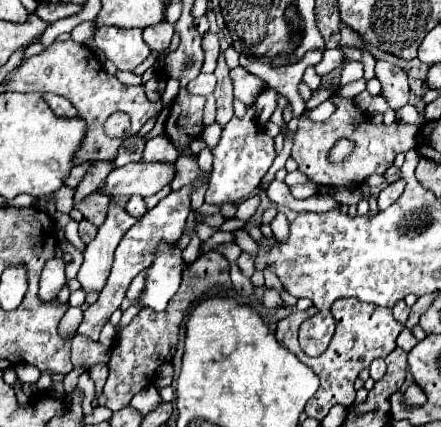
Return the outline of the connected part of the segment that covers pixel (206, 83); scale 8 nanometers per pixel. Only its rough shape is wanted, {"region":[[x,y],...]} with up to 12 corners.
{"region":[[200,74],[188,84],[190,94],[210,96],[216,88],[214,74]]}

